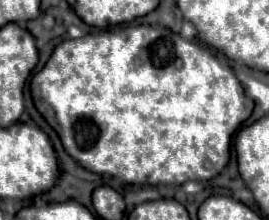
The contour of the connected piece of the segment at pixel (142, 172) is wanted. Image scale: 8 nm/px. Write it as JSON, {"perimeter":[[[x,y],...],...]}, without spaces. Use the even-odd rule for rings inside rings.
{"perimeter":[[[125,25],[125,27],[113,27],[101,33],[89,33],[81,39],[67,39],[59,43],[45,63],[45,67],[33,75],[31,79],[31,95],[35,101],[37,111],[45,117],[45,121],[57,131],[61,137],[61,143],[65,151],[81,163],[85,169],[93,173],[107,173],[111,177],[119,177],[127,183],[137,183],[137,185],[183,185],[185,181],[207,181],[213,179],[215,175],[221,173],[221,169],[229,161],[229,147],[231,147],[231,137],[237,131],[237,127],[251,115],[253,111],[253,101],[245,95],[239,79],[231,71],[229,65],[219,63],[213,55],[209,55],[203,47],[197,43],[185,41],[173,31],[167,29],[155,29],[155,27],[143,27],[143,25]],[[135,57],[141,57],[141,65],[135,63]]]}

